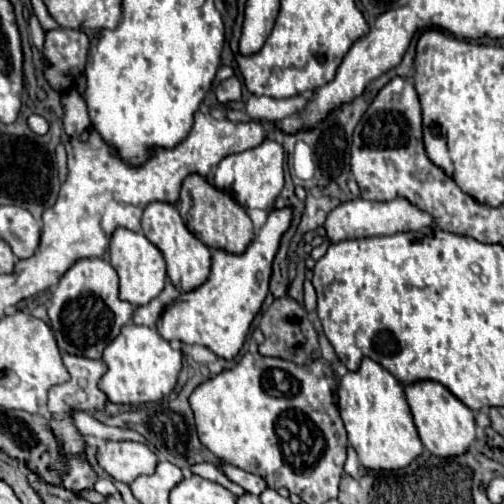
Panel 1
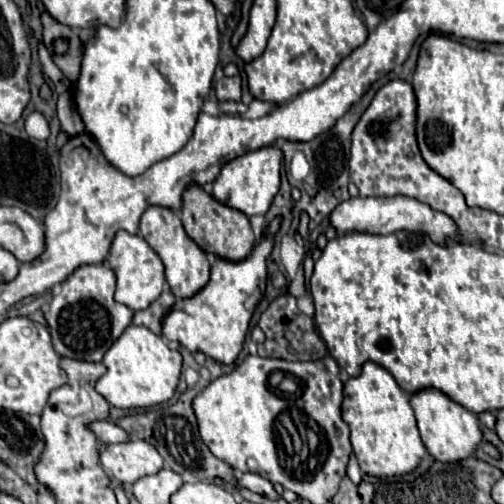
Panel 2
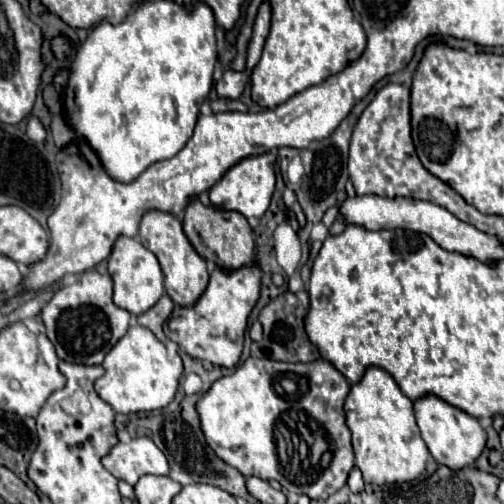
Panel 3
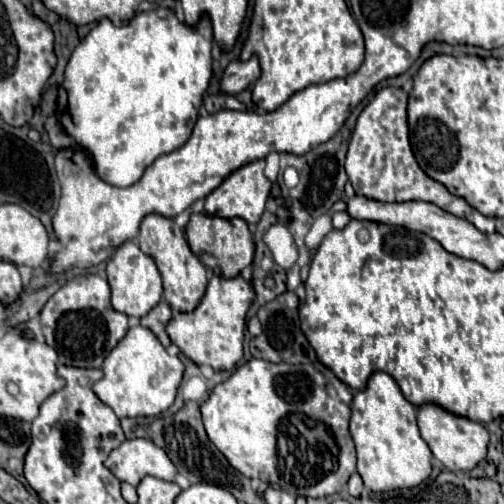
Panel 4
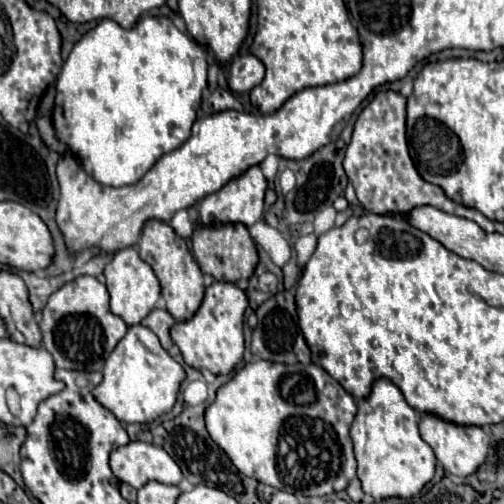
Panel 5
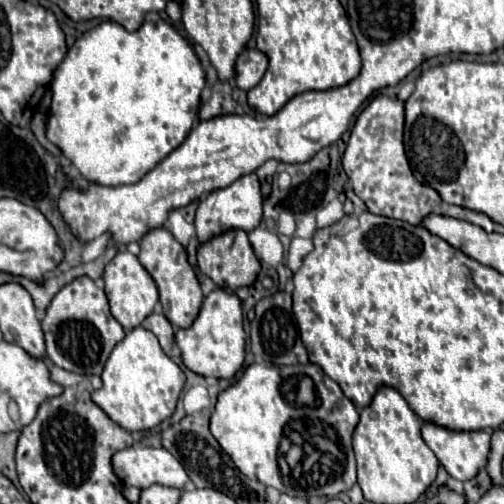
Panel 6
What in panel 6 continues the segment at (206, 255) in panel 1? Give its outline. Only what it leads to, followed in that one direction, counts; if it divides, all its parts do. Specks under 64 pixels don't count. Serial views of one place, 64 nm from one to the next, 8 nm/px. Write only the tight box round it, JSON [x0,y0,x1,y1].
[138,228,204,328]

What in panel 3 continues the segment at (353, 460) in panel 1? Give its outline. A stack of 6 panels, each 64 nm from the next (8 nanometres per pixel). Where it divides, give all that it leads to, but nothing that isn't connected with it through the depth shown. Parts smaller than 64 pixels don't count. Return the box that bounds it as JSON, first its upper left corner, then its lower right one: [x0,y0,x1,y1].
[348,468,364,492]

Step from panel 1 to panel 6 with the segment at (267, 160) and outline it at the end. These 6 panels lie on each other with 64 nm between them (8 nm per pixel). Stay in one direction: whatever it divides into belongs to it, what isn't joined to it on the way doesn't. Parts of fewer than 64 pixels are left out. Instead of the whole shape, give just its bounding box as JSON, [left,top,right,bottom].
[196,172,262,242]

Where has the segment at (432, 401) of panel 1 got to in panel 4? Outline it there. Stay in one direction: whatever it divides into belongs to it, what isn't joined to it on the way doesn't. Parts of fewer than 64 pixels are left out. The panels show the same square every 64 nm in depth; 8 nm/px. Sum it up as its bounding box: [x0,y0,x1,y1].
[418,402,488,472]

